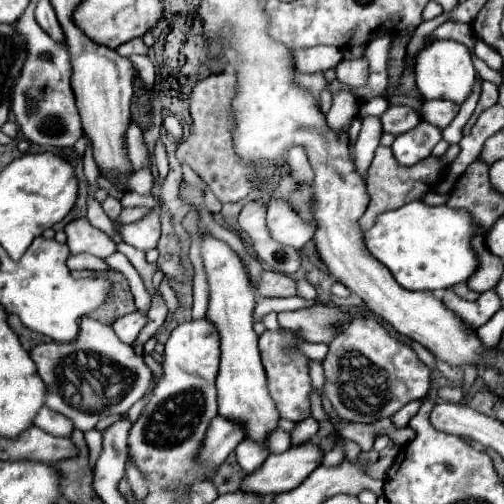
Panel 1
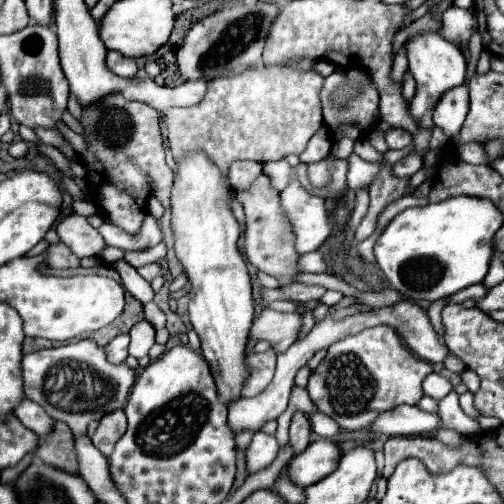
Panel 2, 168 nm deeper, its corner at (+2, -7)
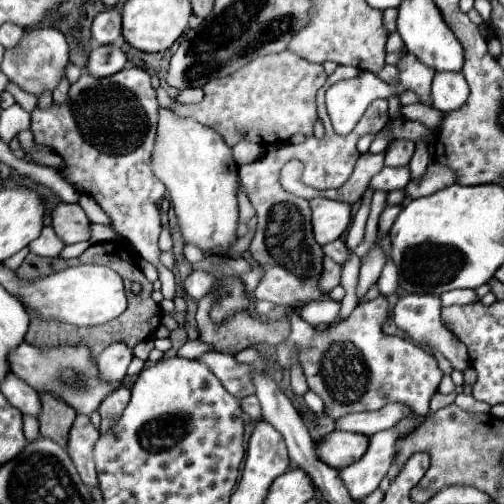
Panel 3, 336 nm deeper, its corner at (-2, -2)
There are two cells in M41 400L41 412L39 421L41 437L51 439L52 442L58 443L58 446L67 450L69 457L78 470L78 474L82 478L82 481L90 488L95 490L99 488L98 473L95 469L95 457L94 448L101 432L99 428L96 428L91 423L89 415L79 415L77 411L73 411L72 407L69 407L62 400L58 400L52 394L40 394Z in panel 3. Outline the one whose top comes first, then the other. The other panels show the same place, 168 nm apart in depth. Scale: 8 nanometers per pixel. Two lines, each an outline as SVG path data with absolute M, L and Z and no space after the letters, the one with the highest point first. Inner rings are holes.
M40 394L40 400L40 436L51 439L52 442L58 443L58 446L68 450L70 428L76 420L77 411L73 411L72 407L52 394Z
M77 414L68 438L69 457L90 490L95 490L100 485L94 457L94 448L100 434L99 428L91 423L89 415Z

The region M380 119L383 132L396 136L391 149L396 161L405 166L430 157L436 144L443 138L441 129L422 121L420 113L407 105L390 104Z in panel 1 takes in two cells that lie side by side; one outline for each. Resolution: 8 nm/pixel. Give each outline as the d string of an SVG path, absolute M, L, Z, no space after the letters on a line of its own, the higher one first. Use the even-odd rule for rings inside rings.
M390 104L380 119L383 132L397 136L417 127L420 124L421 116L419 112L415 112L414 108L409 108L407 105Z
M420 121L420 124L407 133L397 135L391 149L398 163L412 166L430 157L436 144L443 138L442 130L431 123Z

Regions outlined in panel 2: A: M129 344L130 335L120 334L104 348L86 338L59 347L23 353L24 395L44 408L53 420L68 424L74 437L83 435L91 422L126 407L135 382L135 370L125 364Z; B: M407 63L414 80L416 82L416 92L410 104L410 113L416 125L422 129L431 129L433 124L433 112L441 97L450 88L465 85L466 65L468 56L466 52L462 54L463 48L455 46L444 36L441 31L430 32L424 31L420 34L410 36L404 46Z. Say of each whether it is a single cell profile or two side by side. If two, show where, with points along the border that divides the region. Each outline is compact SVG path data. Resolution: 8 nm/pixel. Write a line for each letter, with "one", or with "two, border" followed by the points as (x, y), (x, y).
A: two, border (104, 348), (106, 358), (110, 362), (114, 364), (124, 363)
B: one

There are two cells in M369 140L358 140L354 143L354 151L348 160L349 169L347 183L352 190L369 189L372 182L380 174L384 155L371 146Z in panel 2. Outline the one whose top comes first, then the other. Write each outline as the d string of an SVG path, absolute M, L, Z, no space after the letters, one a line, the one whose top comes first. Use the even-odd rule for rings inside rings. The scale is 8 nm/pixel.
M367 139L355 141L353 153L364 160L367 160L367 162L384 162L384 155L381 152L376 151L368 141L369 140Z
M352 153L349 158L347 158L349 169L347 174L347 183L349 188L352 190L369 189L372 182L380 174L383 162L378 161L376 163L367 162Z

